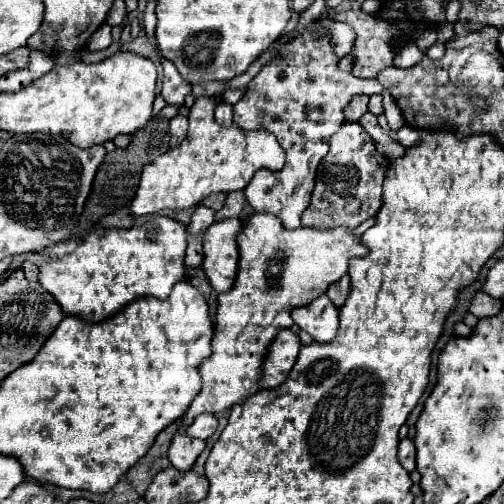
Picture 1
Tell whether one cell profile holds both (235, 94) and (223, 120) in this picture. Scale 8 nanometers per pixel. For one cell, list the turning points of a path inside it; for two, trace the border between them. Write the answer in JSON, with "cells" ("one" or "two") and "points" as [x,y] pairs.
{"cells":"two","points":[[233,106],[228,102],[220,102],[218,106],[215,107],[215,119],[220,126],[230,127],[234,125]]}

